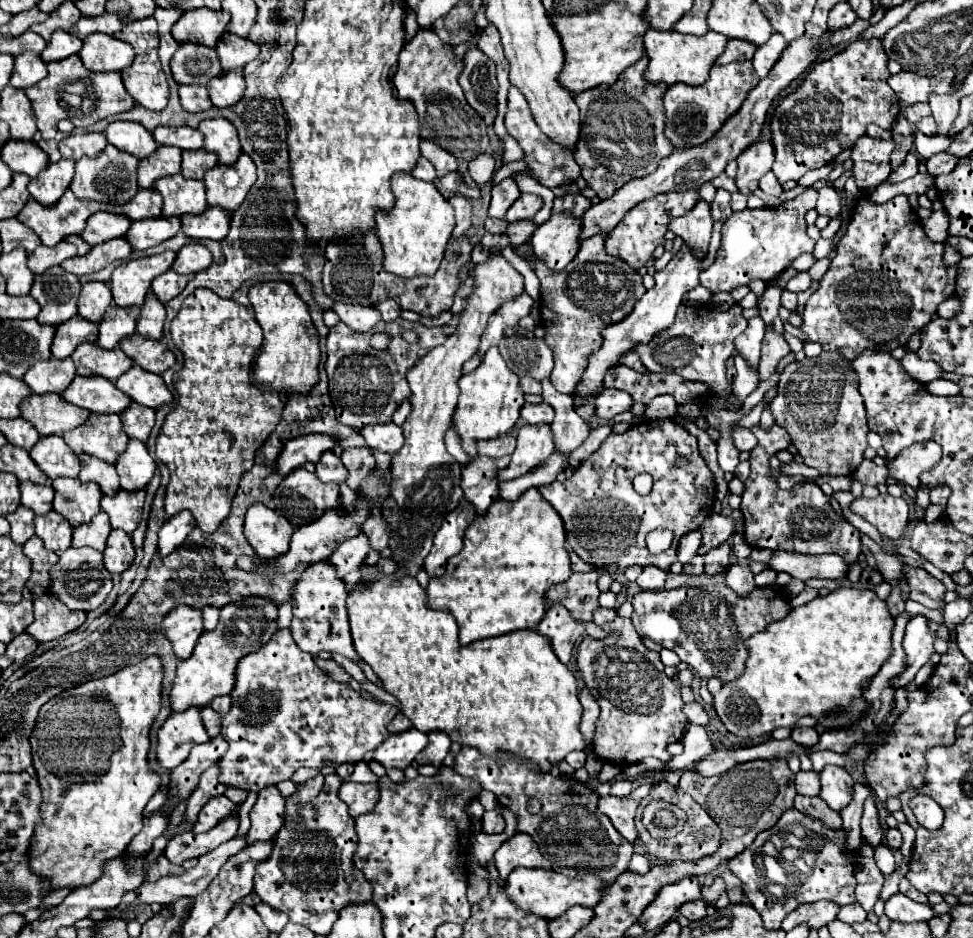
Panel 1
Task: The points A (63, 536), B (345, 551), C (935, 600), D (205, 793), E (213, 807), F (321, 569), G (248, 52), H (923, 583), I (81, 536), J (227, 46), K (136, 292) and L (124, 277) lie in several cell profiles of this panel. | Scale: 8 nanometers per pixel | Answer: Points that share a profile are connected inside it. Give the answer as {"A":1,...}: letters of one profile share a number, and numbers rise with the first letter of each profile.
{"A":1,"B":2,"C":3,"D":4,"E":5,"F":6,"G":7,"H":3,"I":8,"J":7,"K":9,"L":9}

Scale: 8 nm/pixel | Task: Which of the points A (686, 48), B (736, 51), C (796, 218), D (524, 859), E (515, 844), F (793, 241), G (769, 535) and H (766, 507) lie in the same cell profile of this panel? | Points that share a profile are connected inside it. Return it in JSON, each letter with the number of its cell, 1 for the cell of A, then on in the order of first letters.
{"A":1,"B":2,"C":3,"D":4,"E":4,"F":3,"G":5,"H":5}

